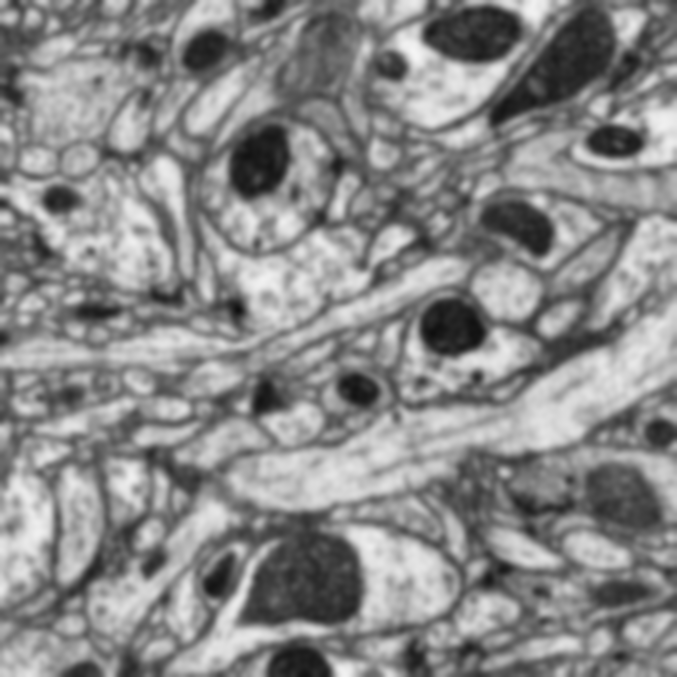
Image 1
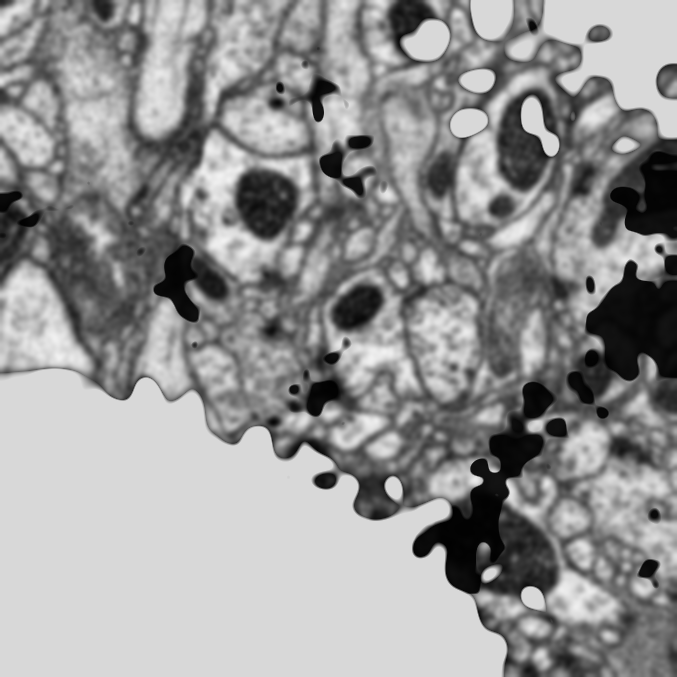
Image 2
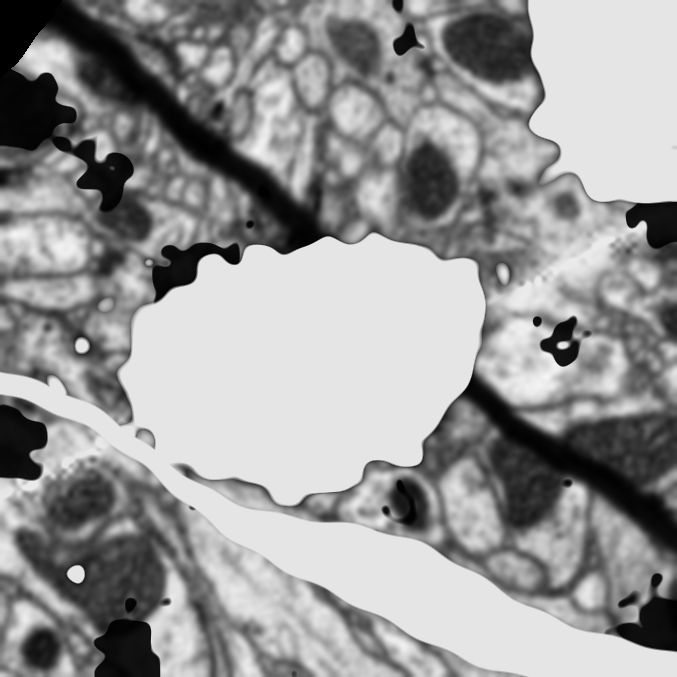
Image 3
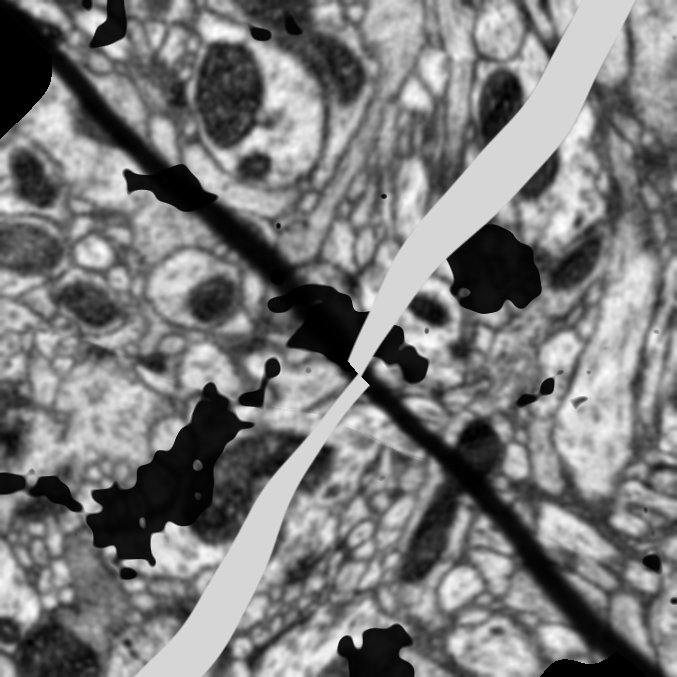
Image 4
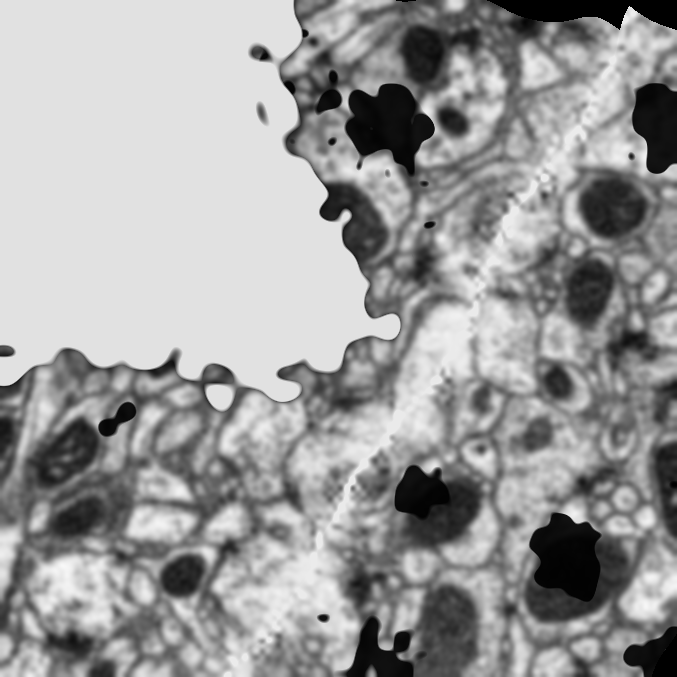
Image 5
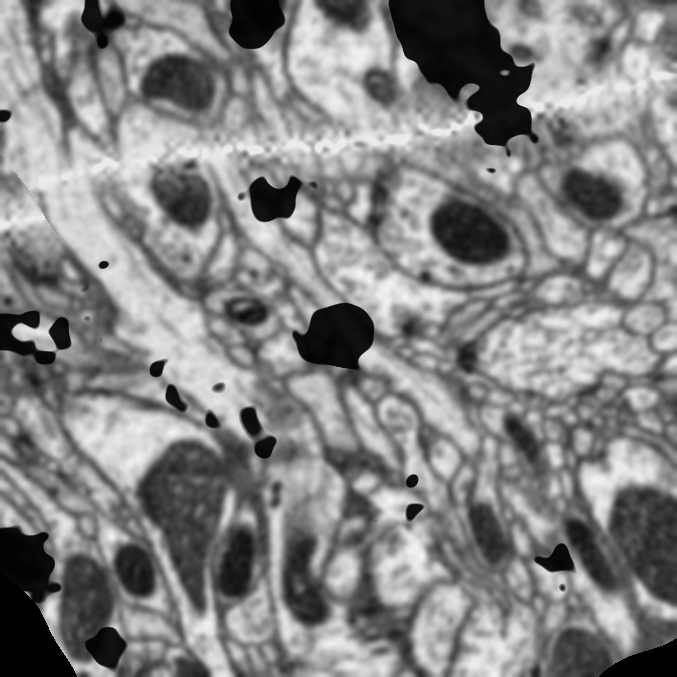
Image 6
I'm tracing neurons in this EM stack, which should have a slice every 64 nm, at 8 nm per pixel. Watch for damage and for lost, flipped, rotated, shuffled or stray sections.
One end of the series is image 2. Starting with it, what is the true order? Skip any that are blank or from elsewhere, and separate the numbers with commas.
2, 4, 1, 6, 3, 5

